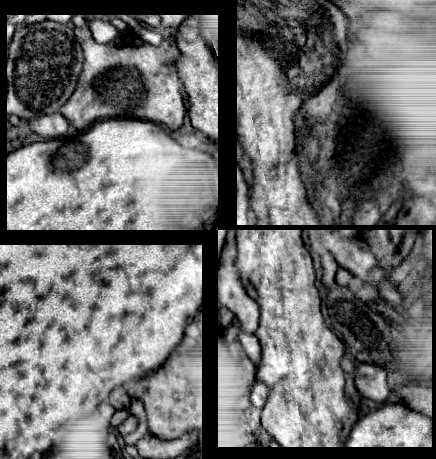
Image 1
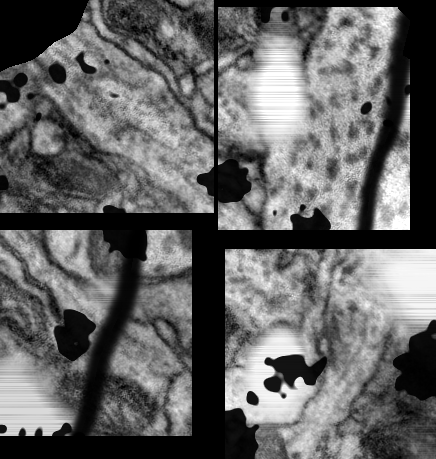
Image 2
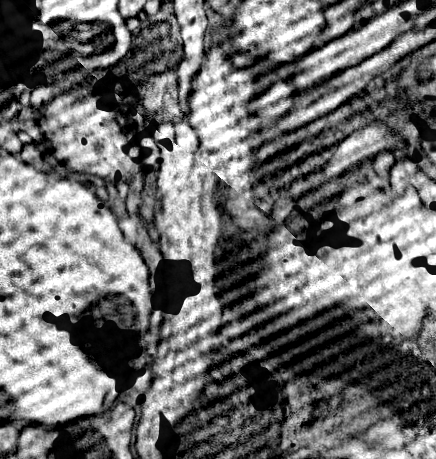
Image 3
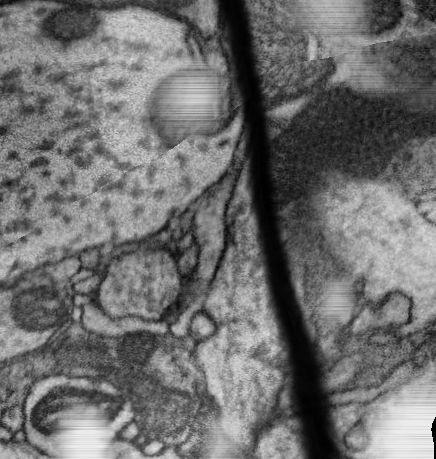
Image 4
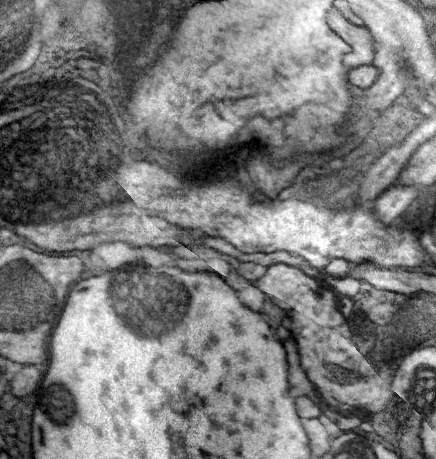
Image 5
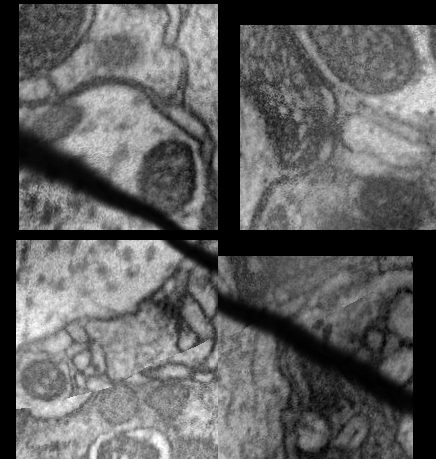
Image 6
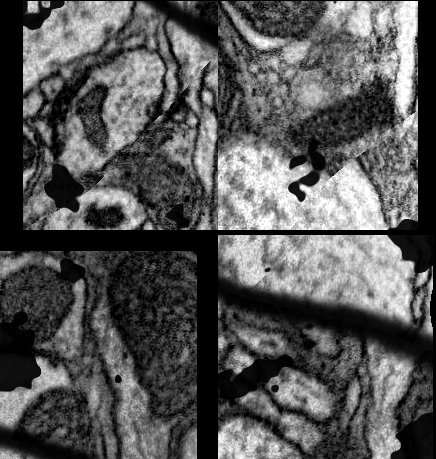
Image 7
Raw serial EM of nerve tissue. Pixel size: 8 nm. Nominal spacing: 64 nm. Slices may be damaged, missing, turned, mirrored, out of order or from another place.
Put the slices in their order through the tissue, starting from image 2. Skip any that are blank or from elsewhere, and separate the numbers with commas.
2, 6, 1, 4, 3, 5, 7

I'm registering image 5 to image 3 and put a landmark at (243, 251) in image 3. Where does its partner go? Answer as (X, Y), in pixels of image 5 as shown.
(222, 153)

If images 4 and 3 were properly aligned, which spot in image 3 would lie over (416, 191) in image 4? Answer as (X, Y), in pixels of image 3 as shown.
(422, 319)

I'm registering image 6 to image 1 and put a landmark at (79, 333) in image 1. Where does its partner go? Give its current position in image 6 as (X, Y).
(61, 250)

